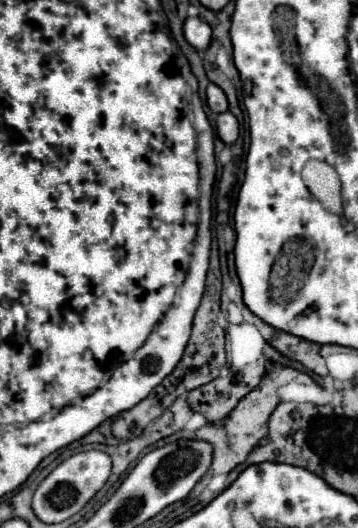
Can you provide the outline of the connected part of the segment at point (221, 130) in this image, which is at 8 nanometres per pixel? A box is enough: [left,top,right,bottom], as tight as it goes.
[216,112,238,144]

